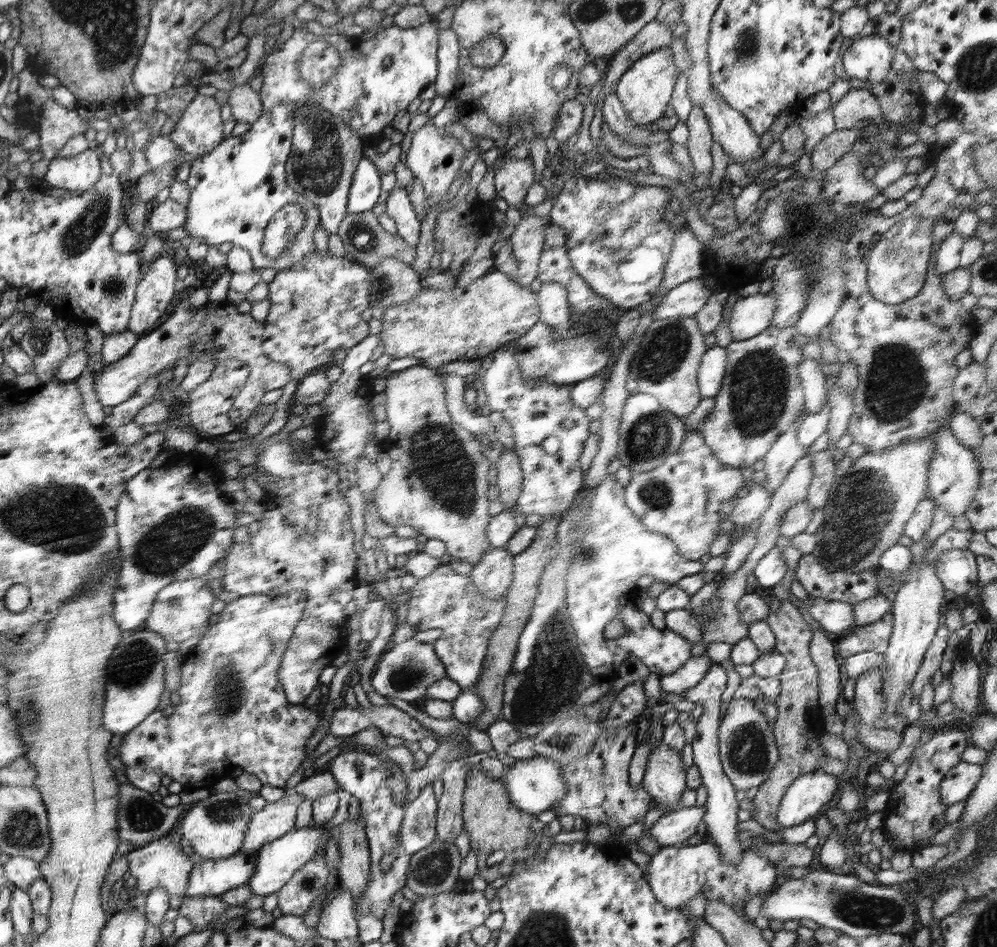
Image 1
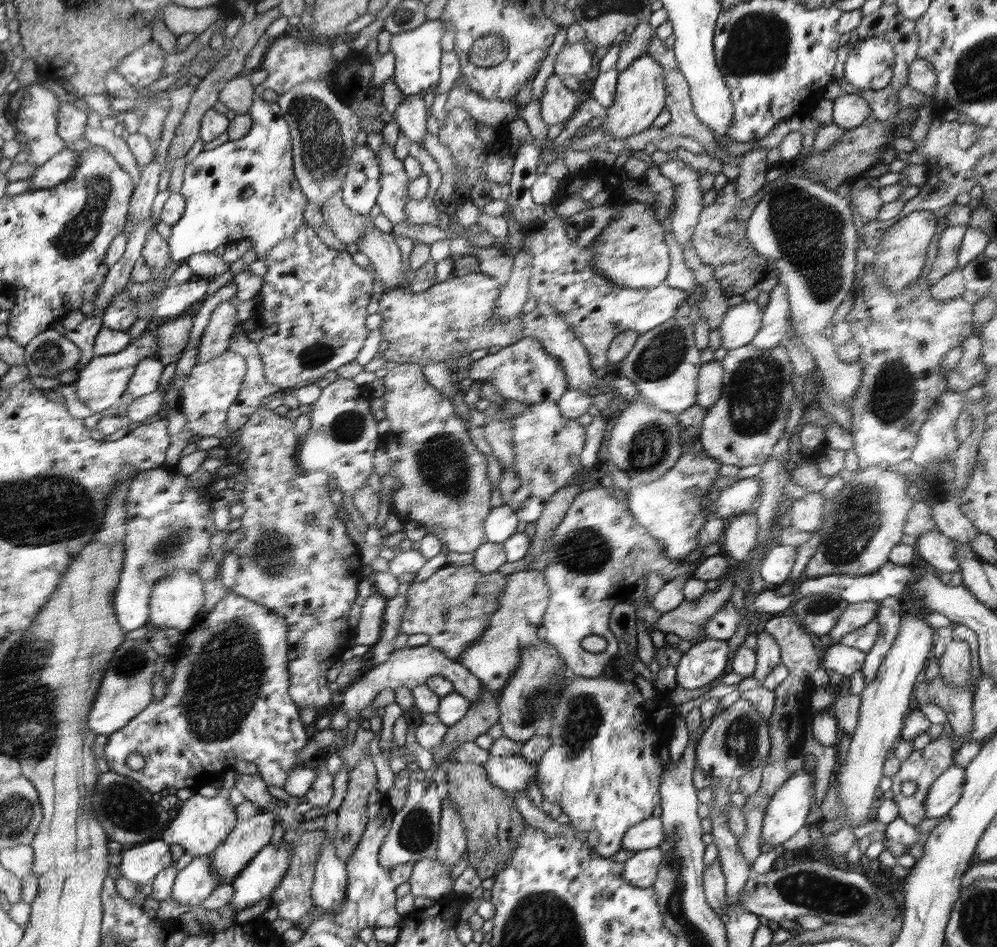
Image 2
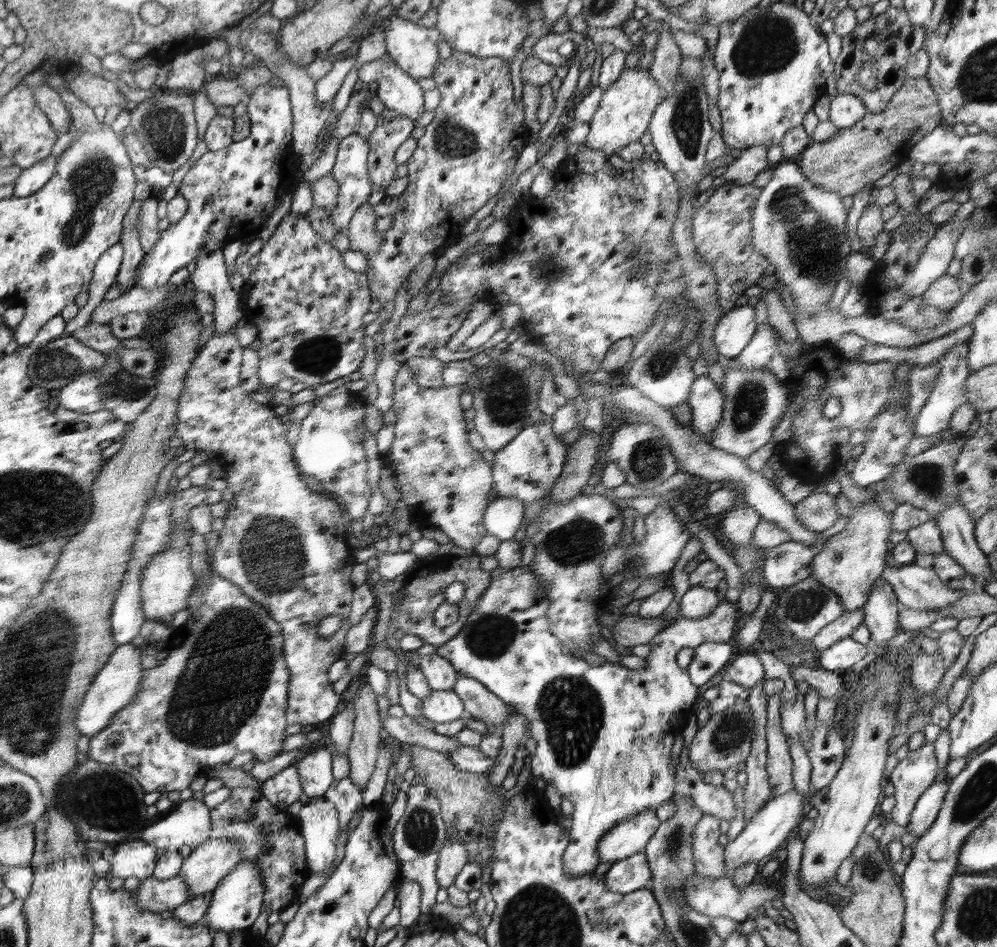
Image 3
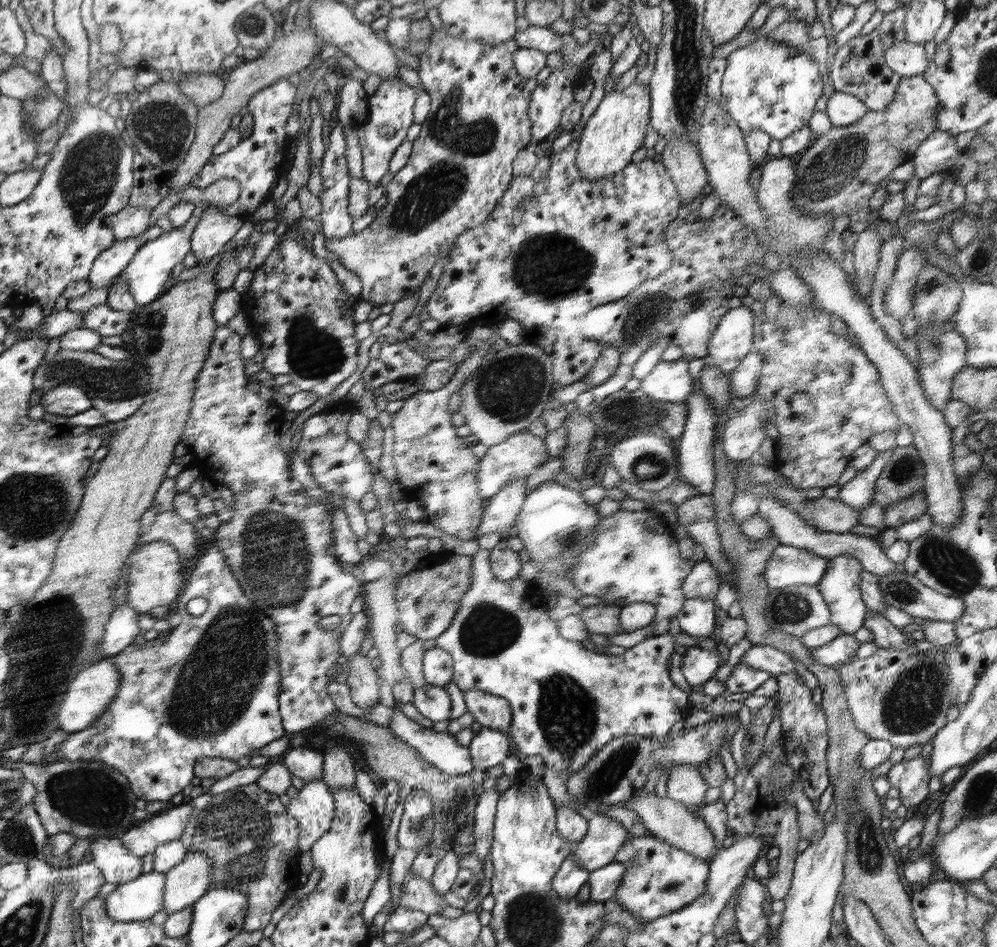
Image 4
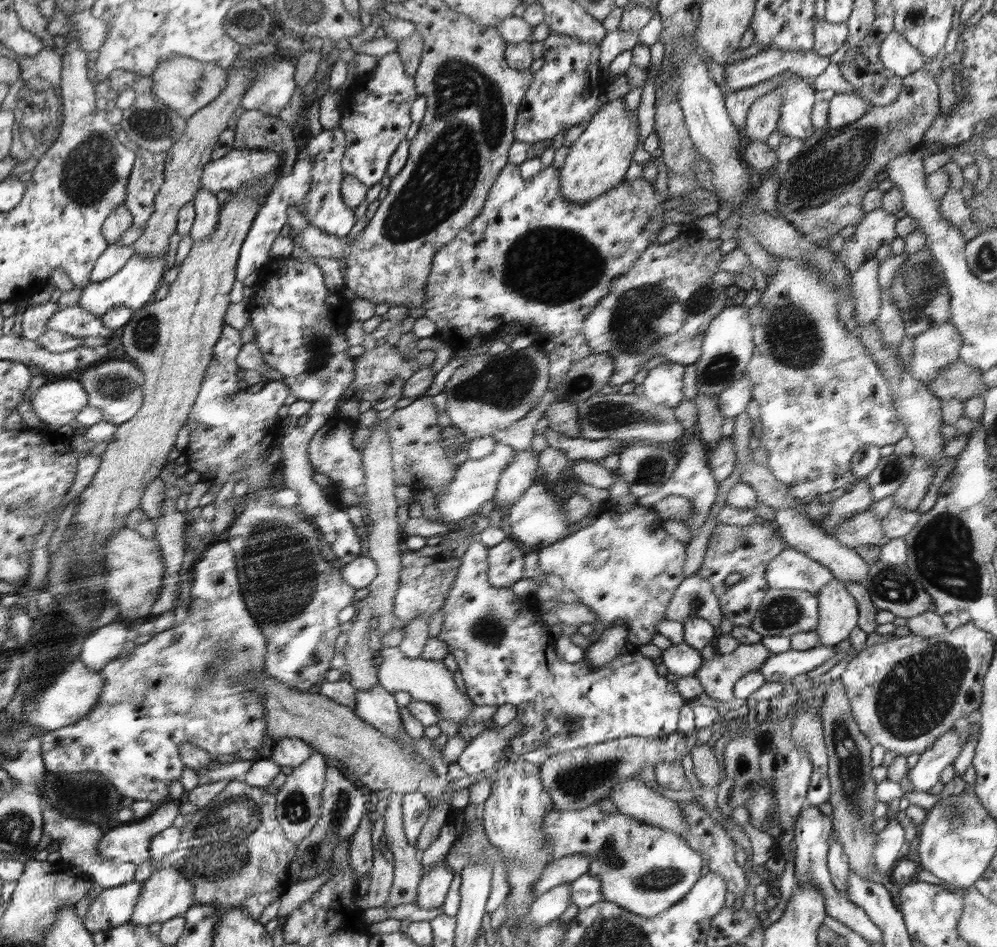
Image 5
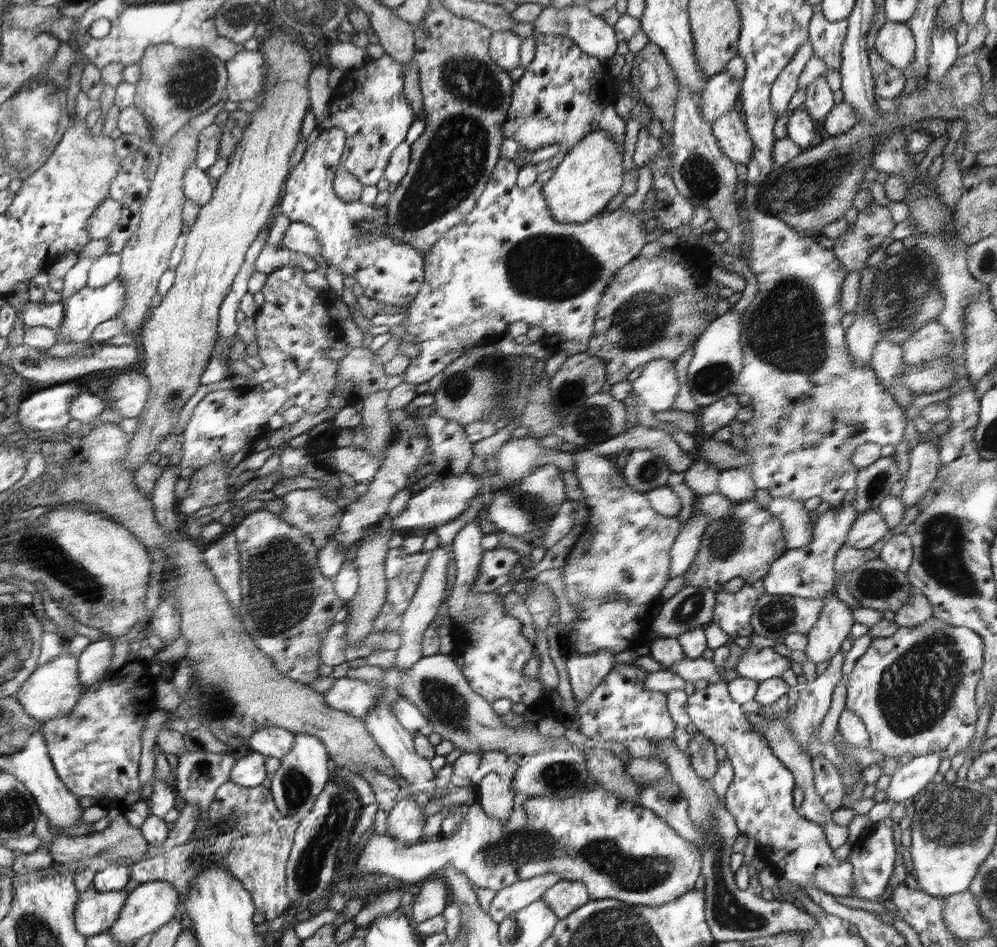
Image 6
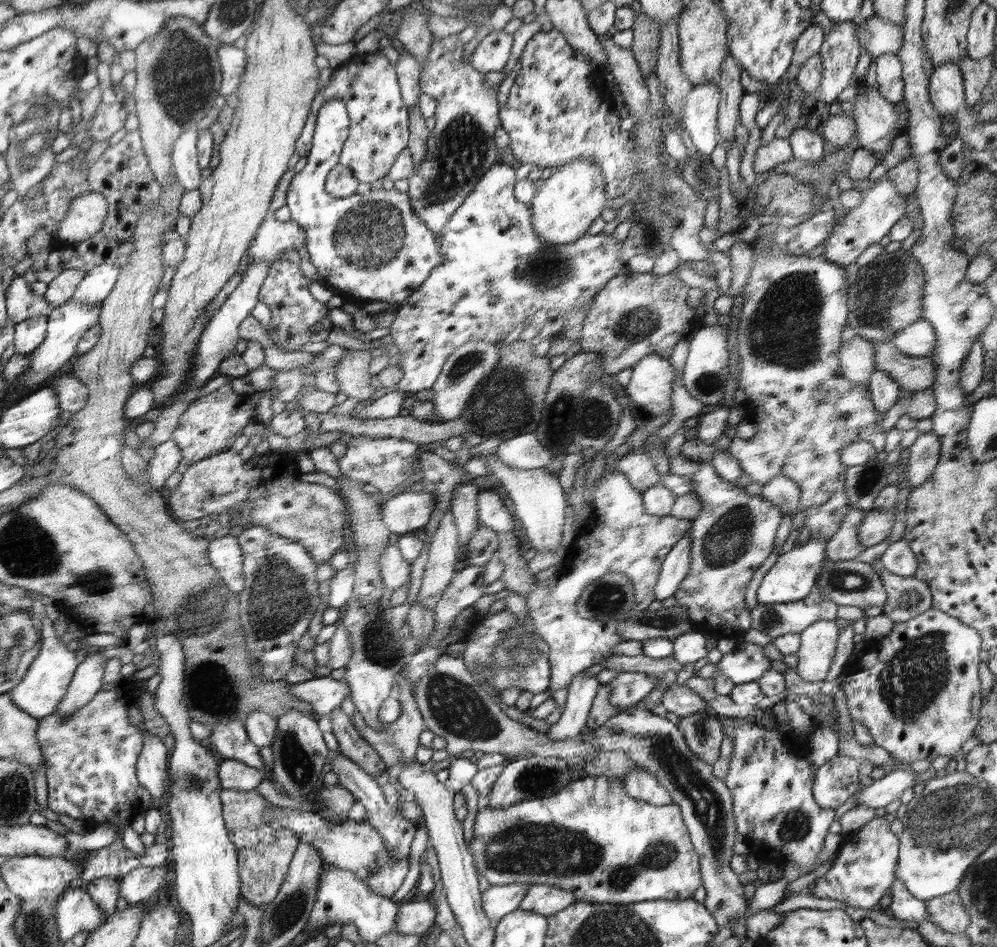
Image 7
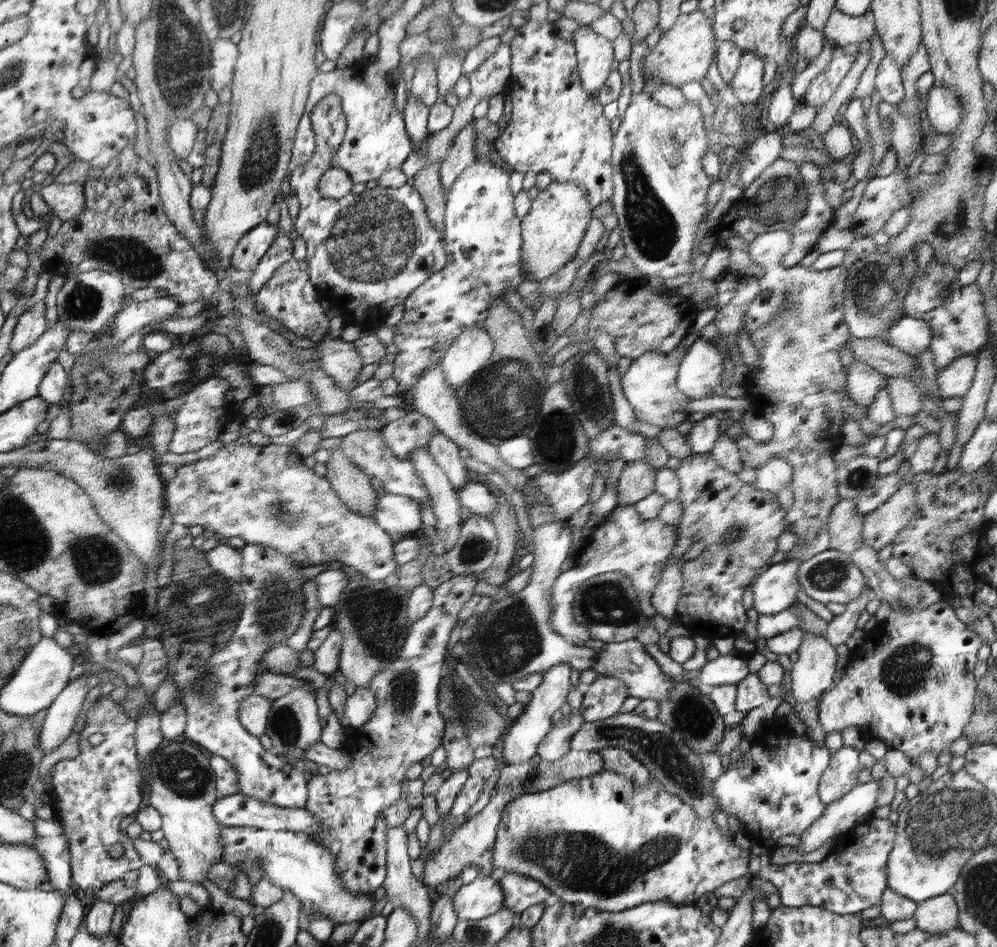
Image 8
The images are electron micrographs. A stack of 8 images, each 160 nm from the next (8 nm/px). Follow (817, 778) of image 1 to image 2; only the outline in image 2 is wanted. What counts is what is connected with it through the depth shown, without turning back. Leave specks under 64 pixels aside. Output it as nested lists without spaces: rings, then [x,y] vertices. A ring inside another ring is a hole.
[[[800,770],[774,793],[763,814],[761,834],[766,843],[783,844],[800,828],[807,826],[806,816],[812,804],[810,791],[813,779],[806,770]]]

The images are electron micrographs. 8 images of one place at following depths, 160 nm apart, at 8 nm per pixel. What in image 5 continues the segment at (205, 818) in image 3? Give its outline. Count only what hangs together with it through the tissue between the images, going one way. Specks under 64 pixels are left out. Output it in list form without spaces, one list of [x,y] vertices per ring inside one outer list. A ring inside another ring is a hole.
[[[172,800],[160,803],[150,816],[113,827],[99,842],[99,853],[116,864],[133,862],[138,866],[151,860],[151,841],[174,824],[178,806]]]

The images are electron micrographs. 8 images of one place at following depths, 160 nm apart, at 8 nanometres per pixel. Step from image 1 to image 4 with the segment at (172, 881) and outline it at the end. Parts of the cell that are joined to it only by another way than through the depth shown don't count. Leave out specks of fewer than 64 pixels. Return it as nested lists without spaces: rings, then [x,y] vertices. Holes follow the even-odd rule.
[[[92,836],[92,844],[86,850],[104,875],[105,882],[121,885],[135,878],[142,872],[142,858],[136,856],[121,838]]]

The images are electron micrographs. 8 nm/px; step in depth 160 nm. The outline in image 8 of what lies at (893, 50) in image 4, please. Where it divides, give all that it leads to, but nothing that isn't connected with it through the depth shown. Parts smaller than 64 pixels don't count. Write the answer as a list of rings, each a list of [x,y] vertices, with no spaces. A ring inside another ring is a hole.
[[[836,8],[830,14],[828,23],[822,31],[830,42],[839,47],[850,44],[860,45],[864,40],[869,41],[876,32],[874,21],[868,20],[866,16],[848,16],[840,13]]]

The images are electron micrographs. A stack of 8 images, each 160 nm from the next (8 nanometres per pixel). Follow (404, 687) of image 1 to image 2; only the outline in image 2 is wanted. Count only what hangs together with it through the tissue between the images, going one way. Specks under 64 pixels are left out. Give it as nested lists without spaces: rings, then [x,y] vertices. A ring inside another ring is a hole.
[[[430,644],[419,647],[406,646],[392,652],[386,662],[371,666],[371,670],[366,672],[360,680],[352,683],[350,688],[344,692],[344,700],[339,708],[344,707],[344,712],[346,712],[350,721],[350,718],[355,716],[357,712],[360,713],[361,710],[364,710],[382,690],[392,688],[395,691],[400,686],[412,689],[419,684],[425,684],[428,677],[432,674],[439,674],[447,678],[452,682],[454,690],[458,694],[465,696],[470,703],[474,702],[481,693],[481,680],[476,678],[458,660],[455,661],[448,658],[443,652],[435,649]]]

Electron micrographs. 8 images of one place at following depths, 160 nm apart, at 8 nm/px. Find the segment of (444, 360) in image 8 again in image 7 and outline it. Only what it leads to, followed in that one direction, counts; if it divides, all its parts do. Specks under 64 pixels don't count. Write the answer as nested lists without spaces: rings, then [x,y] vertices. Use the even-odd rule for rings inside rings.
[[[470,340],[460,345],[447,358],[436,382],[431,386],[435,394],[431,401],[434,403],[437,416],[447,421],[453,421],[463,416],[464,411],[473,400],[475,390],[497,368],[499,358],[500,346],[498,344],[483,340]]]

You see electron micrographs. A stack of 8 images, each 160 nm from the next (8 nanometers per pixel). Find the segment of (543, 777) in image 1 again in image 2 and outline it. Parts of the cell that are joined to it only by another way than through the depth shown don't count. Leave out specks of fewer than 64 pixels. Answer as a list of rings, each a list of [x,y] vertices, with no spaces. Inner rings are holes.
[[[522,755],[512,756],[491,756],[484,764],[487,770],[490,782],[501,788],[508,795],[514,795],[516,792],[527,792],[528,785],[537,780],[536,762],[528,762]]]

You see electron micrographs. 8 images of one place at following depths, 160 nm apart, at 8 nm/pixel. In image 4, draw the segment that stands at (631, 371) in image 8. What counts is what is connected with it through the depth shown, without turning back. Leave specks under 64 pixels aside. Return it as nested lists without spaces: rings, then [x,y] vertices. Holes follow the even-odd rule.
[[[681,358],[674,362],[658,362],[654,370],[640,380],[640,384],[650,398],[684,403],[694,391],[693,381],[688,360]]]

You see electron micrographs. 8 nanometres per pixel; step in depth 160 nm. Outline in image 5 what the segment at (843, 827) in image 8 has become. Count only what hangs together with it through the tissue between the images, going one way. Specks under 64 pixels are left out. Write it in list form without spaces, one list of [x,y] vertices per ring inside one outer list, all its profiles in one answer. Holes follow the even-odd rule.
[[[954,727],[934,741],[932,748],[925,750],[916,765],[908,772],[907,777],[913,788],[911,792],[929,792],[935,784],[938,784],[942,771],[946,766],[954,765],[972,733],[974,730],[970,727],[967,740],[962,741],[960,732]]]

